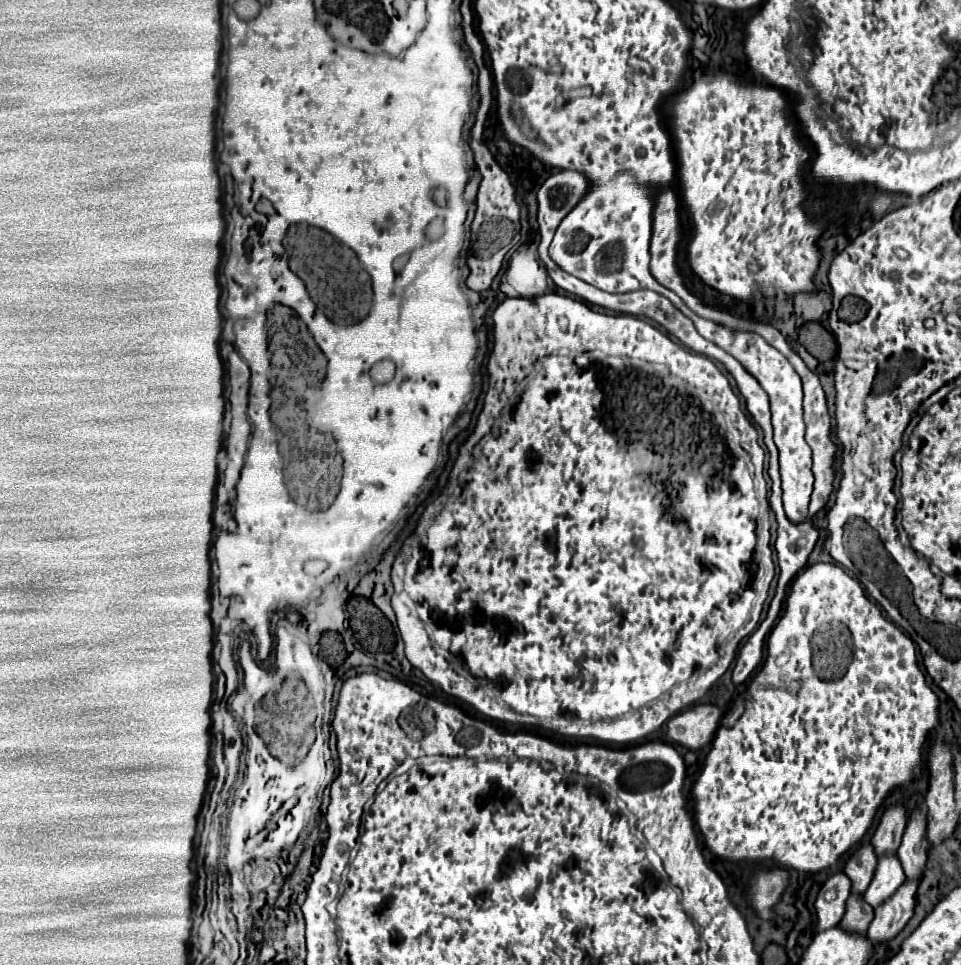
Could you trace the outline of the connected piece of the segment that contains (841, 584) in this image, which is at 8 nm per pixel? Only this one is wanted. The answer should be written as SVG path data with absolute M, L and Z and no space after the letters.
M817 563L807 567L791 583L785 611L767 639L767 655L761 671L751 679L747 691L735 699L733 707L721 719L721 727L705 759L705 767L691 789L695 799L695 821L705 837L707 847L715 855L731 861L761 861L769 865L781 865L785 869L799 869L803 873L817 873L835 865L837 859L857 845L869 831L873 817L885 797L923 771L925 739L929 731L939 725L937 707L939 699L925 683L925 675L917 665L913 641L881 613L881 609L865 595L861 583L847 575L843 567L833 563Z

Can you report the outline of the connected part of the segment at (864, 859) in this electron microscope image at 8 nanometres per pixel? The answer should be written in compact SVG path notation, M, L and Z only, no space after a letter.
M861 845L843 865L843 871L853 883L853 893L863 893L867 889L867 883L871 881L871 875L875 871L877 855L873 845Z

